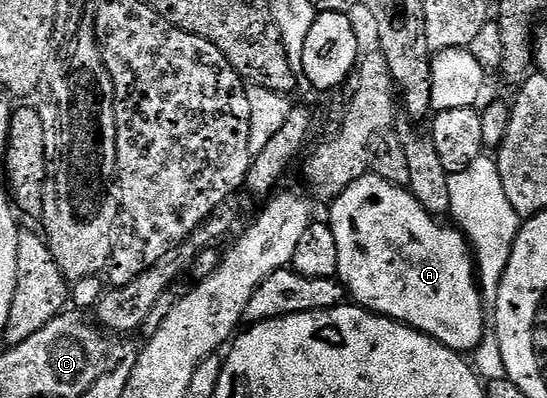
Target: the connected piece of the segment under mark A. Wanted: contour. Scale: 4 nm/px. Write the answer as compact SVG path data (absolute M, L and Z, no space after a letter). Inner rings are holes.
M368 174L362 176L357 182L353 182L340 196L330 205L331 217L329 223L333 230L333 238L337 238L337 266L339 267L338 279L342 280L344 288L347 289L350 299L360 308L366 308L368 312L377 312L380 316L387 316L390 320L399 320L418 332L424 332L433 337L437 342L449 346L453 351L460 354L474 353L479 344L482 343L485 333L489 328L489 312L483 302L483 293L480 291L480 283L477 279L476 259L473 255L472 246L467 237L458 227L446 228L431 213L413 198L413 194L406 187L390 184L381 179L380 176Z

